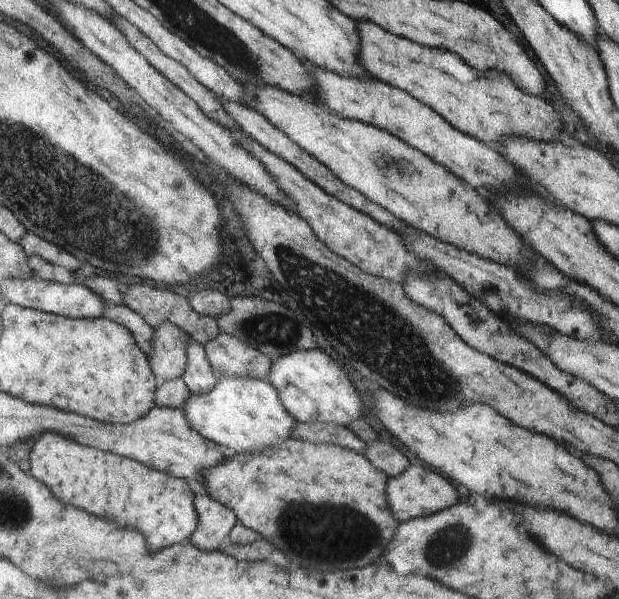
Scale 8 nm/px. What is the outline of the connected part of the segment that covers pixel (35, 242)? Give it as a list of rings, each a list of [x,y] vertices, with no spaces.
[[[26,232],[18,243],[25,249],[25,254],[28,258],[38,255],[53,265],[64,266],[70,271],[78,270],[82,267],[82,262],[77,257],[73,257],[65,249],[59,249],[57,245],[36,236],[34,233]]]

